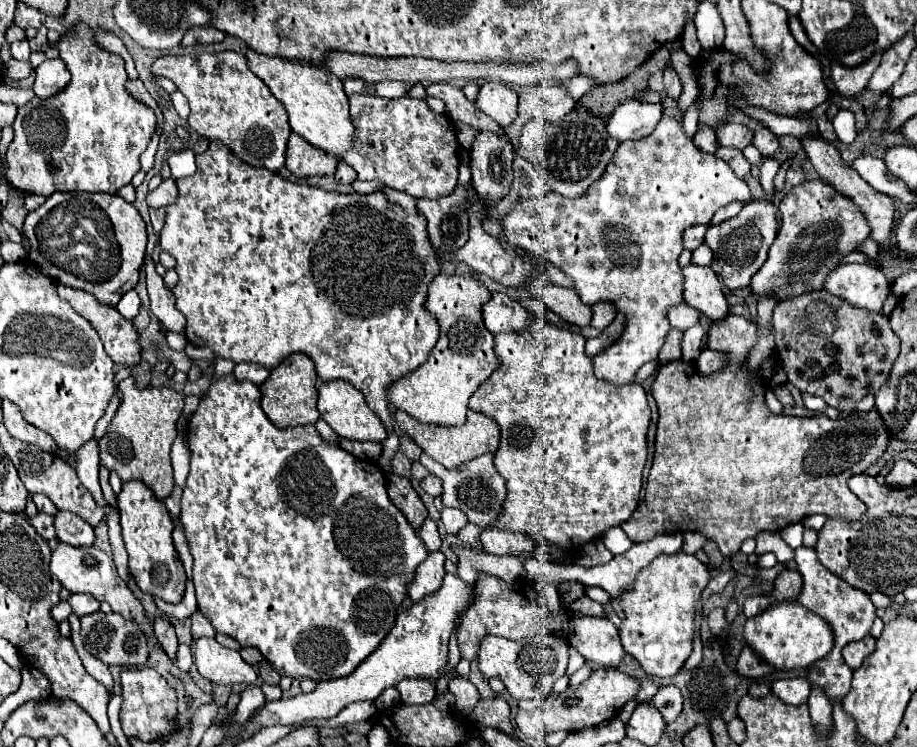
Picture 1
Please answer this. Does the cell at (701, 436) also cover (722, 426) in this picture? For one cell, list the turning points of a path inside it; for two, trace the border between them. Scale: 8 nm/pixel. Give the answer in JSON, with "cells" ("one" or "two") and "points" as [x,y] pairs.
{"cells":"one","points":[[712,437]]}

